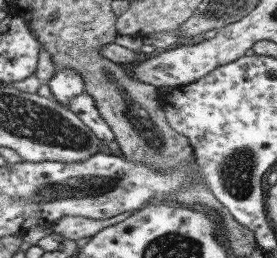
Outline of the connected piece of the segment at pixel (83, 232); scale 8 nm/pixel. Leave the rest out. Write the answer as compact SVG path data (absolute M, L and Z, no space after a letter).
M125 211L124 213L120 213L120 215L108 217L108 219L90 219L65 215L61 217L59 221L52 223L53 231L57 236L78 241L82 239L82 237L93 236L100 233L105 227L123 221L134 212L135 211Z

